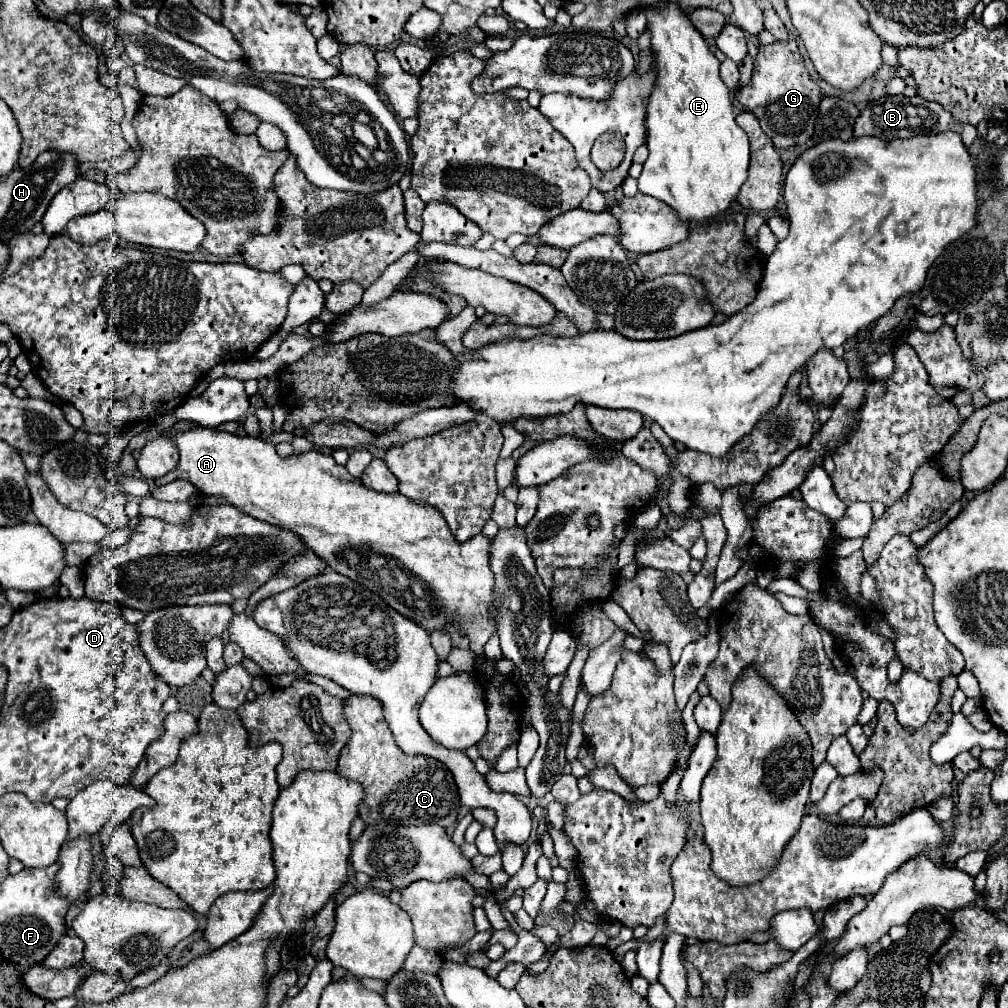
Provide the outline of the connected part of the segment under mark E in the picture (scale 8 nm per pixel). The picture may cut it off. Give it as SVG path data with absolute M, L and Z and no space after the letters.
M658 4L648 8L646 16L652 34L654 64L658 70L658 78L656 78L656 88L650 96L648 122L646 122L648 126L646 146L650 150L650 156L644 162L642 174L638 178L638 190L642 194L664 200L684 222L704 222L728 210L730 204L736 200L740 186L748 176L748 162L750 162L748 136L734 120L736 116L732 110L730 90L718 74L720 68L718 58L708 50L708 44L704 42L700 32L696 32L696 28L680 10L680 6Z

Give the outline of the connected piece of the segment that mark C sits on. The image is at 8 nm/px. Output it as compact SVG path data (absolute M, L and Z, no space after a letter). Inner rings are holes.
M346 698L344 718L352 728L352 736L340 752L336 772L362 784L364 800L360 804L360 816L366 824L436 822L442 828L448 828L456 822L460 800L452 774L440 762L426 756L408 756L396 746L376 698ZM392 792L396 792L396 798L388 798Z

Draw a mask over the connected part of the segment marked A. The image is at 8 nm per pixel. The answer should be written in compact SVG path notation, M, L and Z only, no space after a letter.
M196 426L192 430L172 436L180 450L178 466L156 480L156 486L170 484L172 480L190 480L200 492L208 496L220 496L240 512L268 522L272 526L296 532L308 548L312 548L328 566L366 588L372 588L400 614L410 616L416 624L424 624L424 608L490 608L492 596L492 570L488 564L490 538L484 534L466 540L464 544L452 540L446 520L426 502L414 502L400 492L384 494L366 488L358 478L350 476L344 466L338 466L332 456L320 452L308 452L294 458L280 458L275 444L260 440L234 436L214 428Z

